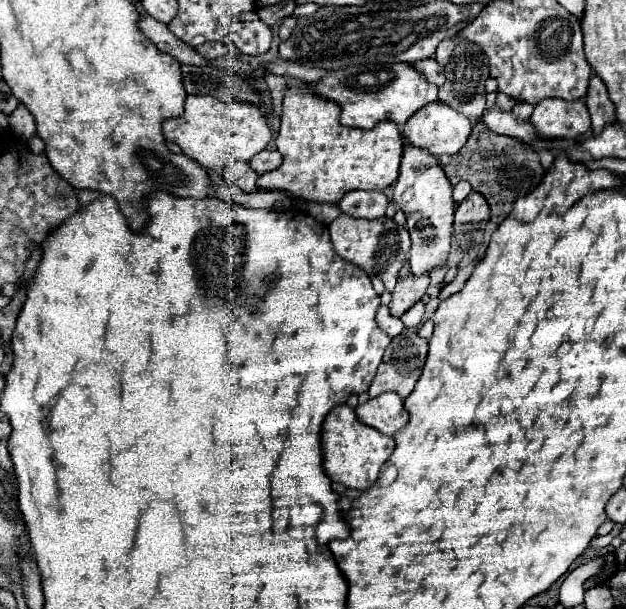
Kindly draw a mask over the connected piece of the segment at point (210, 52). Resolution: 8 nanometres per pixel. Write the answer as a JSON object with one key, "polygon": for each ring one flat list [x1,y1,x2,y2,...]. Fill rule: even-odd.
{"polygon":[[205,43,205,45,199,45,195,51,205,59,217,59,225,53,225,43]]}

